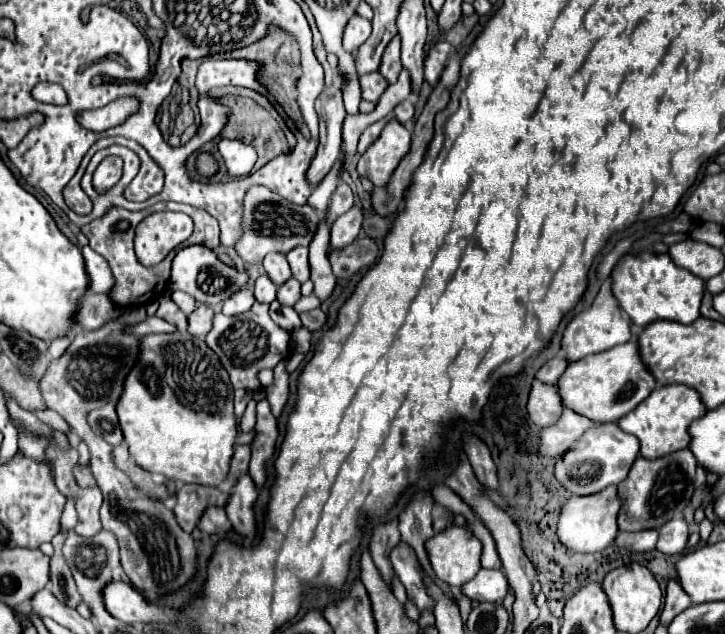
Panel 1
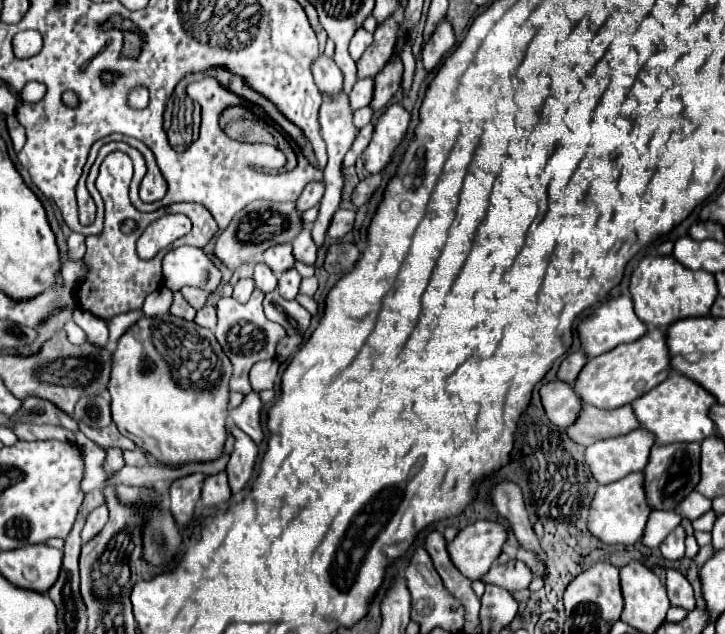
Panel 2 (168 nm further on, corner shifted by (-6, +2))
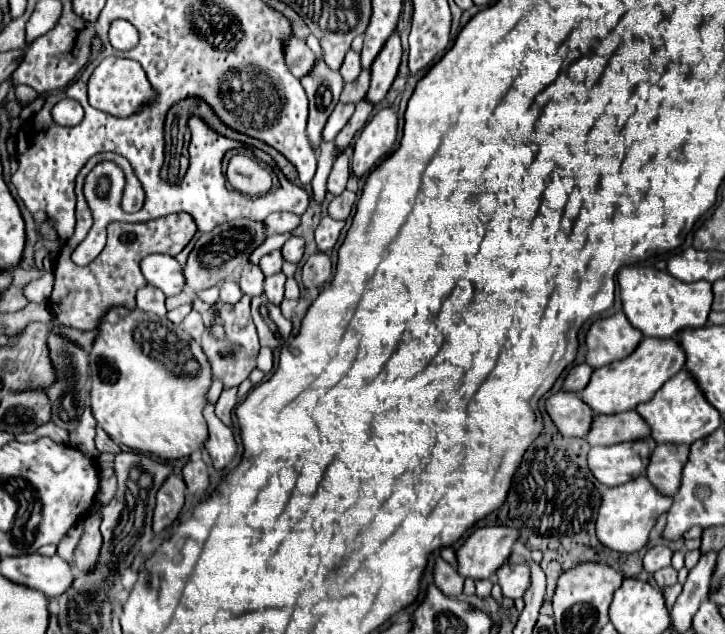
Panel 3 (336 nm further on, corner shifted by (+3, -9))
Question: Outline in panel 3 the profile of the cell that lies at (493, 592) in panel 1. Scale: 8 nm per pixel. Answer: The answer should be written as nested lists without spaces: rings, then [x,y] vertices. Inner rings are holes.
[[[503,564],[497,570],[497,582],[499,582],[505,598],[511,598],[511,600],[521,598],[529,584],[527,566],[525,564]]]

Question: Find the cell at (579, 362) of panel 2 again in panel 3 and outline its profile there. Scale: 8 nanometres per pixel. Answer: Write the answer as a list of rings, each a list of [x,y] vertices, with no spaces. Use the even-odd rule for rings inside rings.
[[[589,364],[573,366],[567,372],[565,380],[563,380],[563,390],[567,390],[567,392],[581,392],[587,386],[587,382],[589,382],[591,372],[593,372],[593,368]]]

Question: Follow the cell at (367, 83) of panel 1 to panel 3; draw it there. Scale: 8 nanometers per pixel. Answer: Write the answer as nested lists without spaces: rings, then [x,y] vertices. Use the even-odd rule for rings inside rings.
[[[337,104],[333,114],[327,120],[327,128],[323,130],[323,140],[335,140],[337,134],[343,130],[343,126],[349,122],[349,118],[355,112],[355,104]]]

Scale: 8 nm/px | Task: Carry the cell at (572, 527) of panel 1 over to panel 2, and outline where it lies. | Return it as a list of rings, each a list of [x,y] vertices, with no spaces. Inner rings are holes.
[[[642,471],[632,473],[620,481],[598,487],[592,507],[590,507],[588,529],[594,537],[598,537],[604,543],[630,545],[630,543],[636,543],[642,539],[650,511],[652,511],[652,507],[648,505],[646,497],[644,497],[644,475],[642,475]]]

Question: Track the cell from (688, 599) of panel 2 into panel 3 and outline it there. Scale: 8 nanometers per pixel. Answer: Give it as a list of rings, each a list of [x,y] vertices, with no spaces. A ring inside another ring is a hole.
[[[673,566],[663,568],[661,572],[655,572],[655,580],[657,580],[657,588],[663,592],[663,586],[673,586],[677,582],[677,572],[673,570]]]

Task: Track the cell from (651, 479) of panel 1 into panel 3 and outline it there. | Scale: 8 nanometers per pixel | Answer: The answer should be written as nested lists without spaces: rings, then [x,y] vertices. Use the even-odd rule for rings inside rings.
[[[659,444],[647,468],[647,478],[655,490],[663,496],[673,498],[681,486],[681,472],[689,456],[687,444]]]

